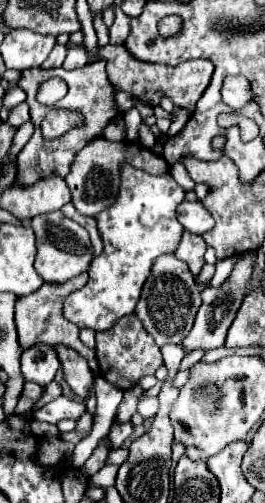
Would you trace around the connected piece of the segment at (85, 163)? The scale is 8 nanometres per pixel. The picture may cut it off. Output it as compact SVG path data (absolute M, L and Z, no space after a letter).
M95 138L75 156L71 172L65 178L65 182L71 190L71 196L73 196L71 202L79 214L95 216L101 210L109 208L117 200L119 182L121 182L119 180L121 178L121 164L131 164L133 168L145 170L147 174L167 174L169 172L167 160L163 156L155 154L153 150L145 148L139 142L129 142L129 140L111 142L107 138Z

